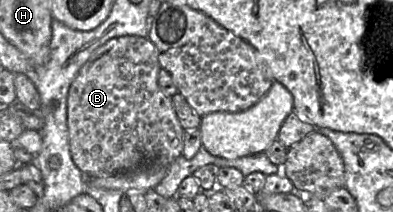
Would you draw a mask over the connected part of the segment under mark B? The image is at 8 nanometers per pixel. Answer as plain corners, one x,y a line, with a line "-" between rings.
115,37
99,46
72,81
67,100
68,142
75,165
85,176
106,177
150,164
170,165
182,155
182,128
171,98
158,85
158,51
147,37

